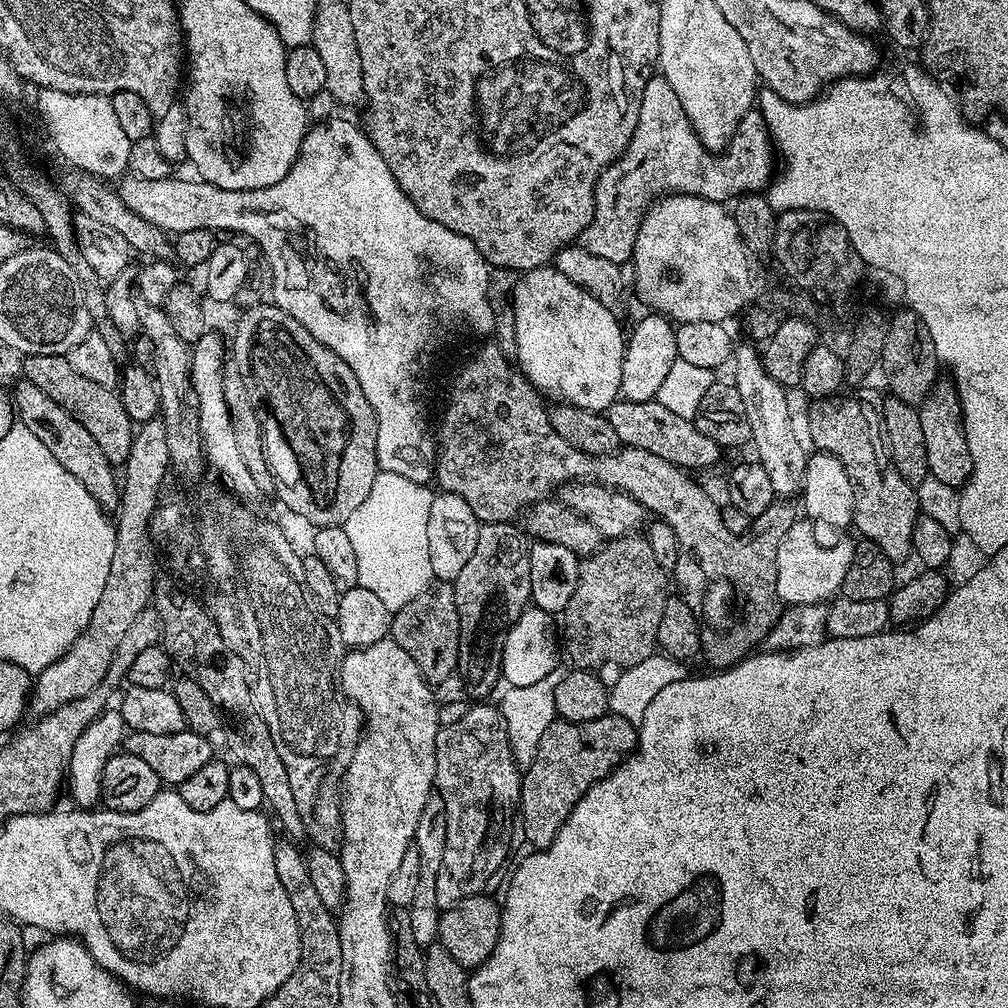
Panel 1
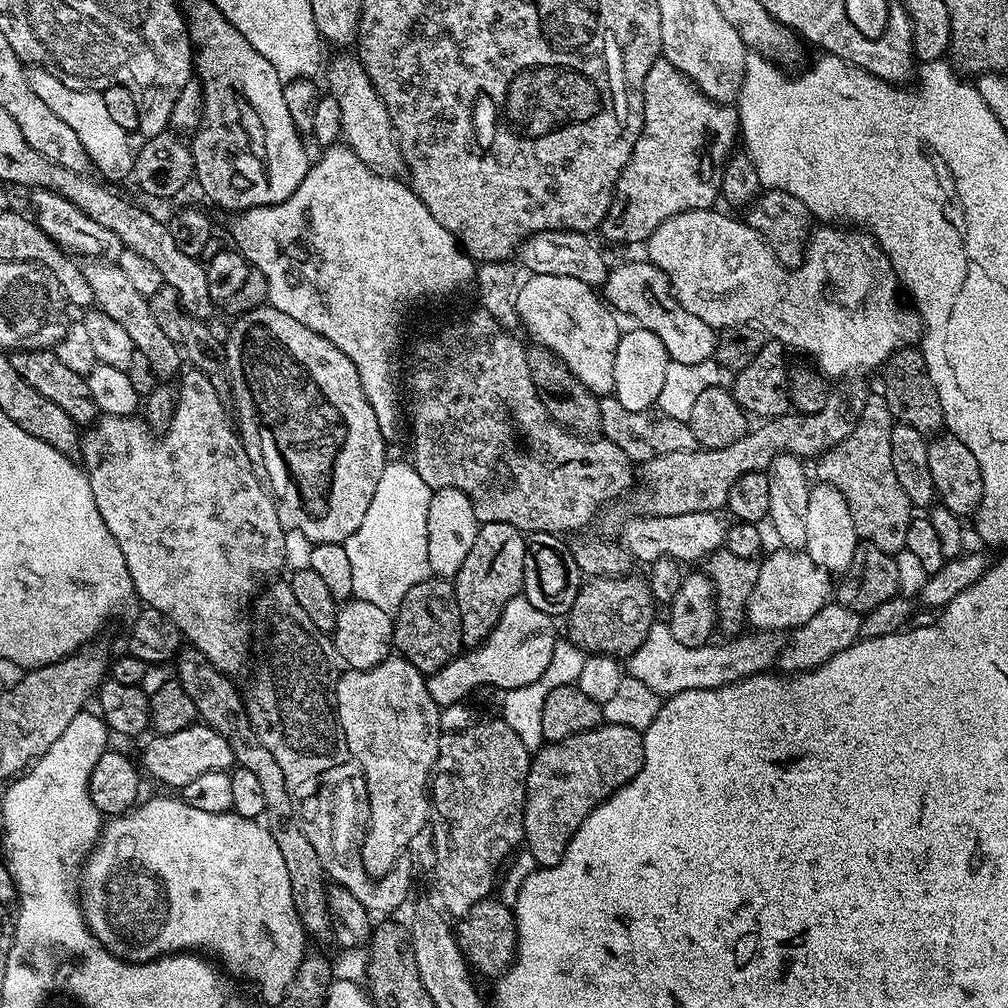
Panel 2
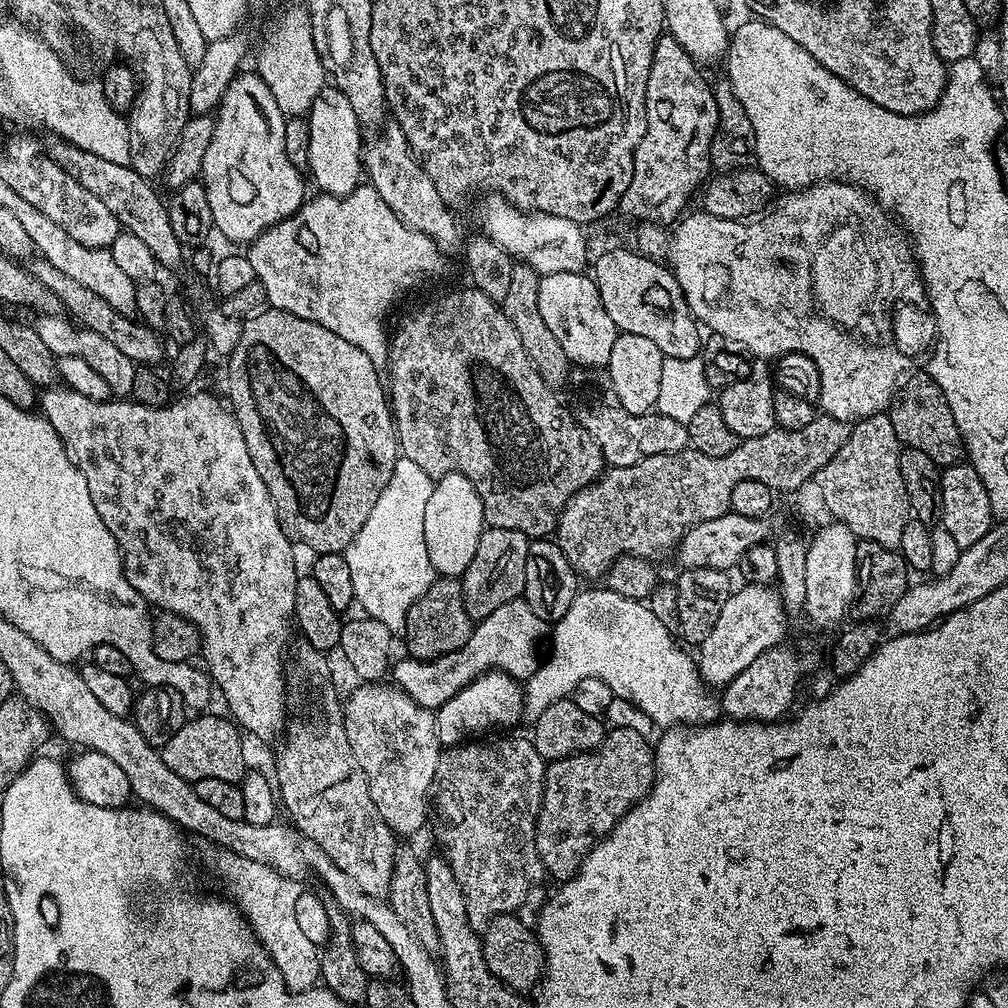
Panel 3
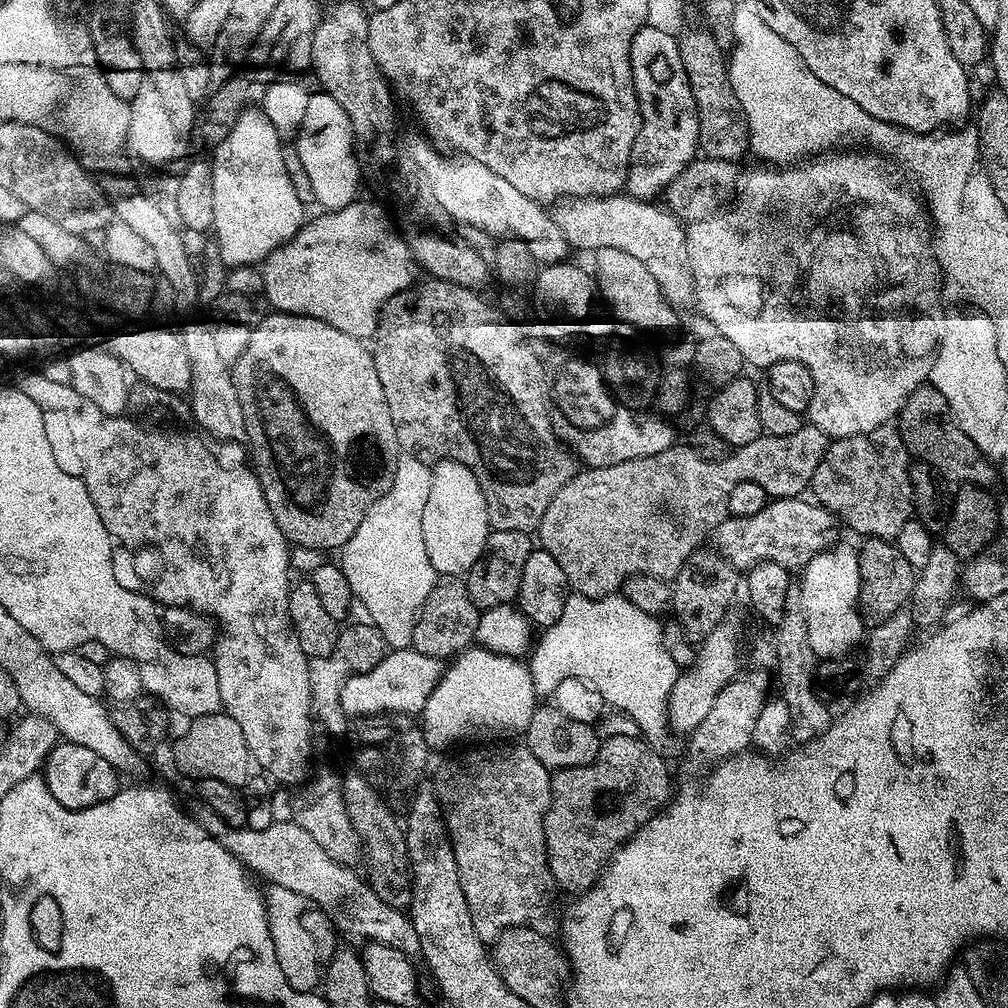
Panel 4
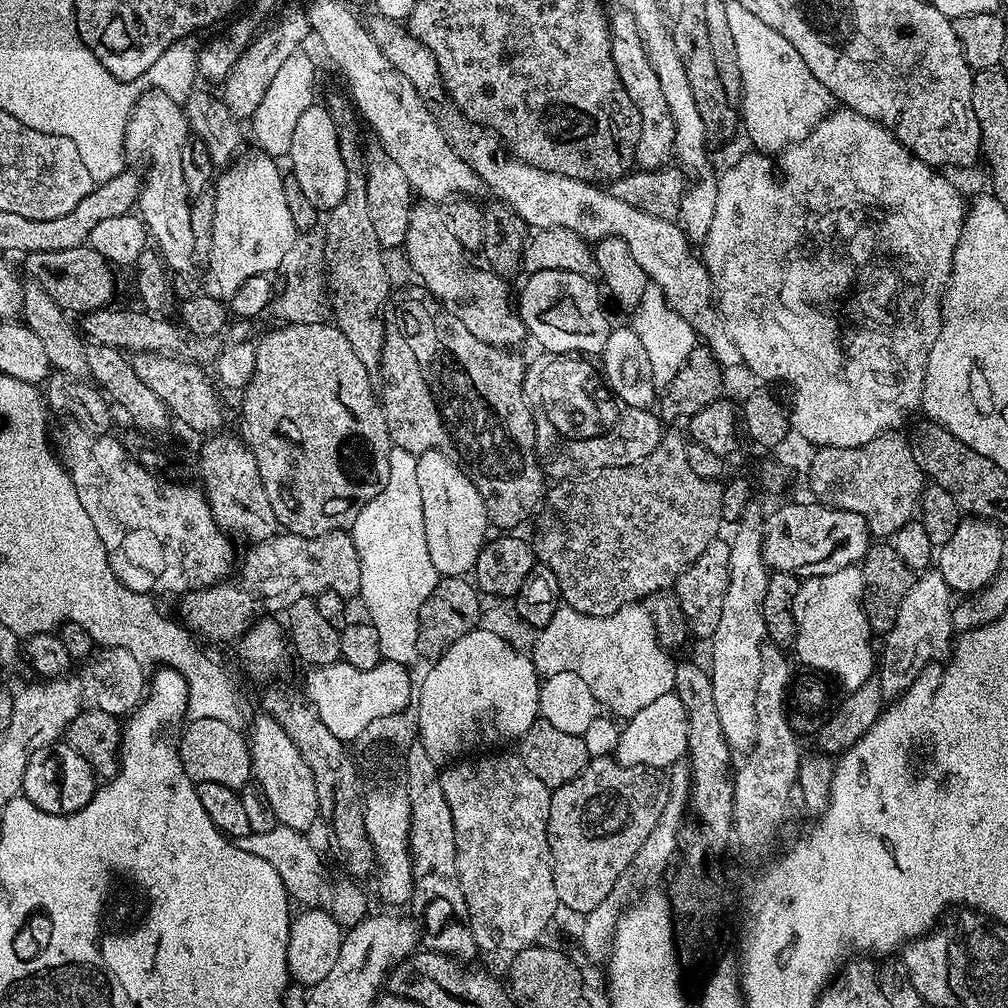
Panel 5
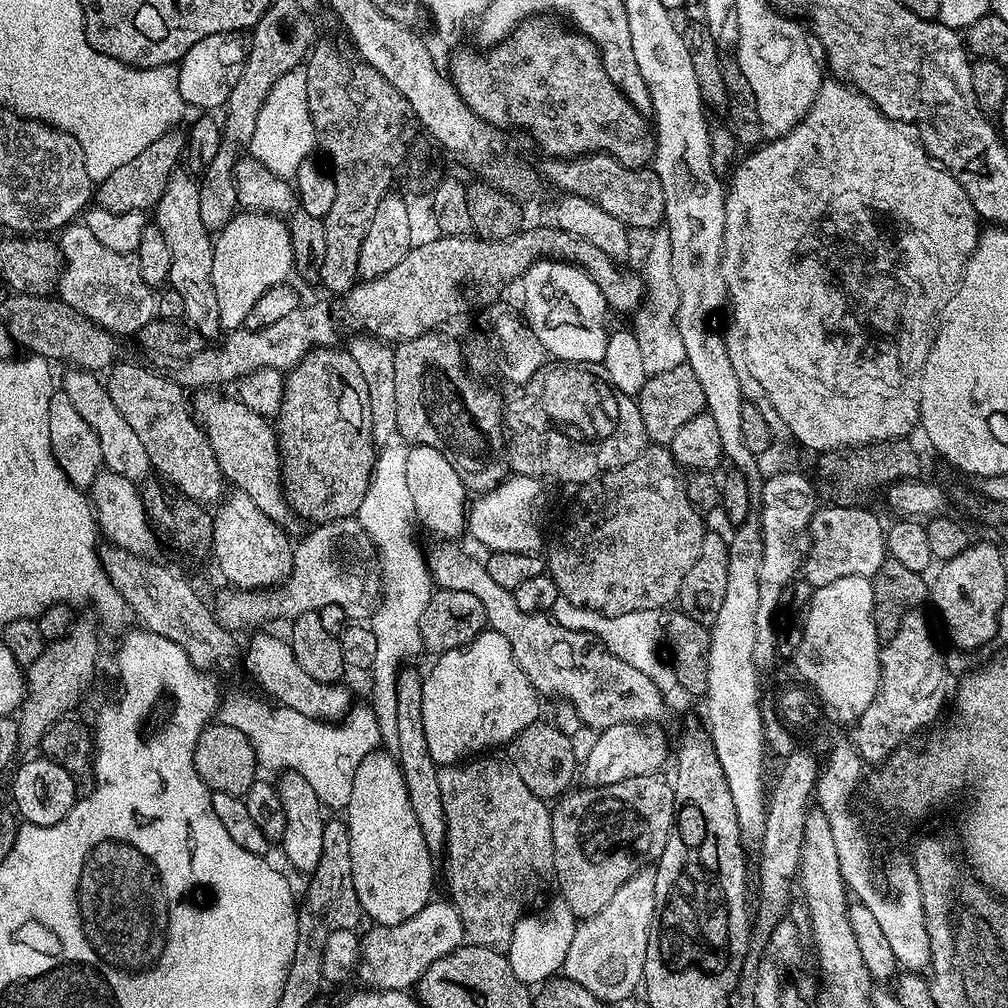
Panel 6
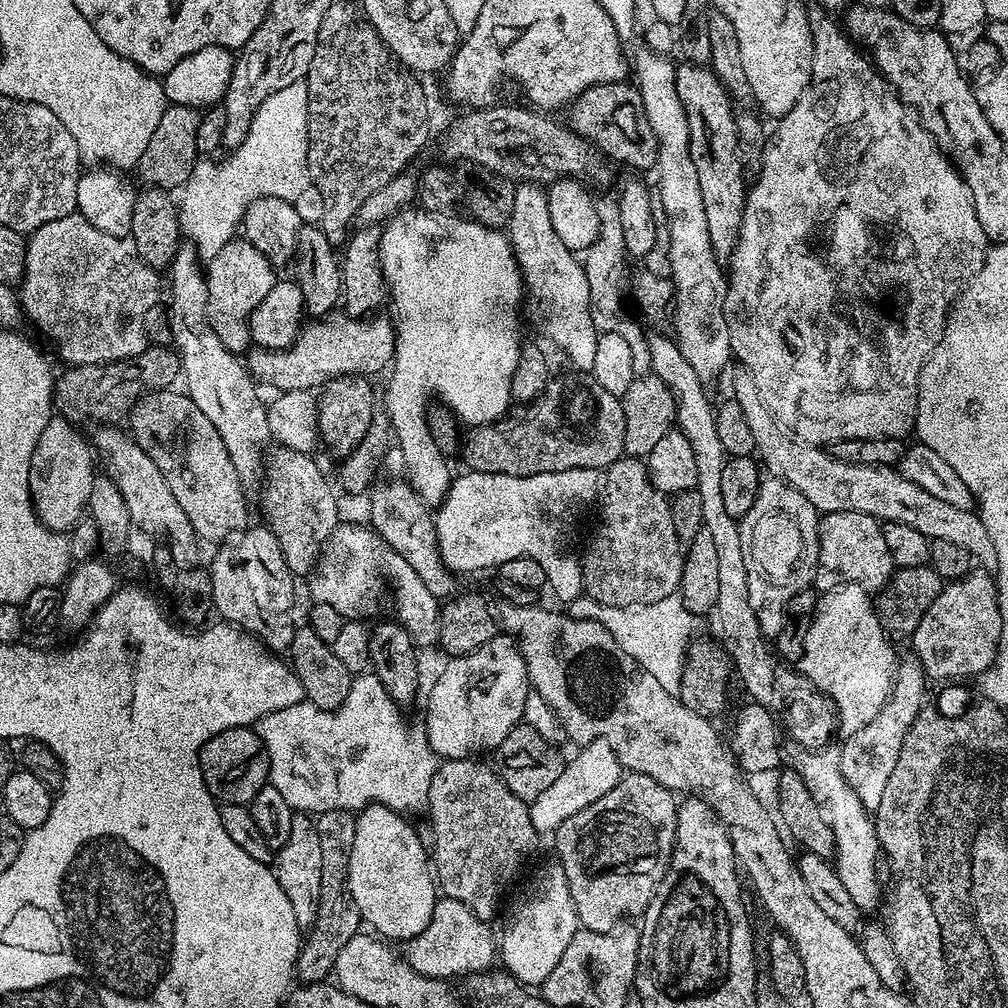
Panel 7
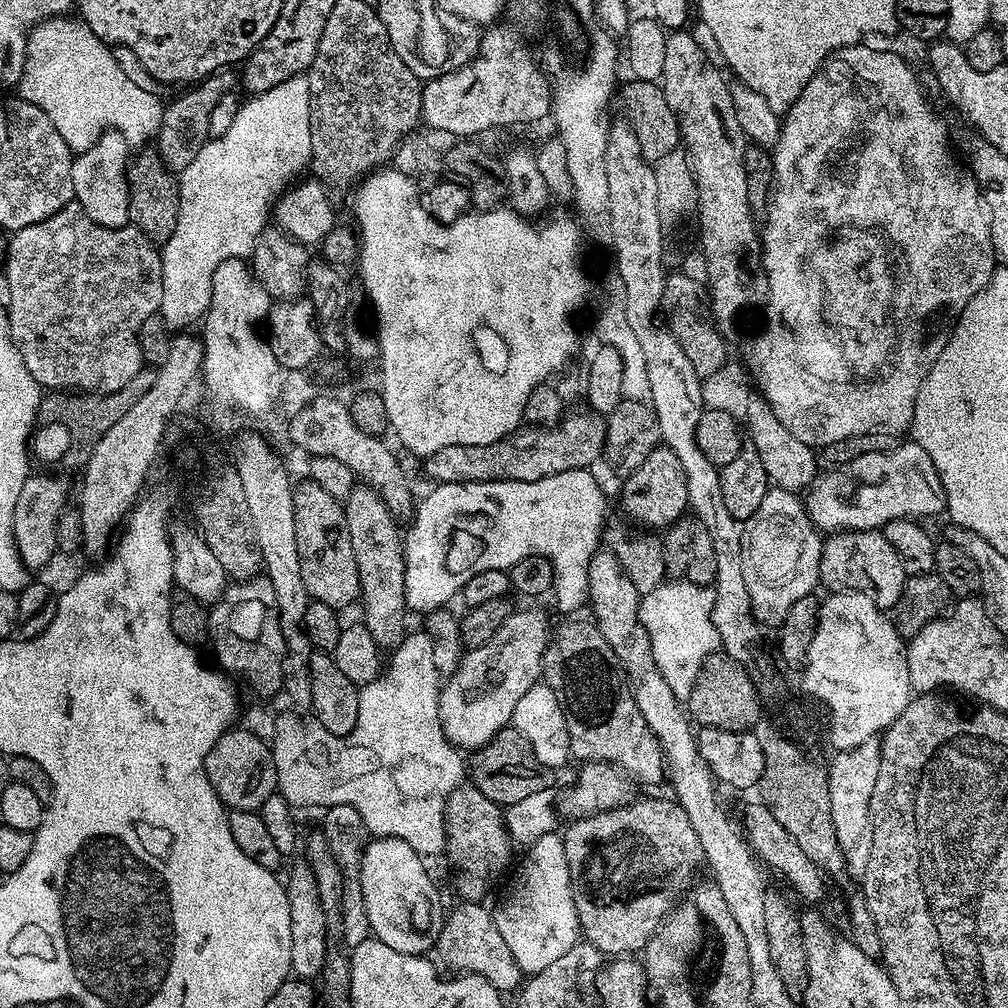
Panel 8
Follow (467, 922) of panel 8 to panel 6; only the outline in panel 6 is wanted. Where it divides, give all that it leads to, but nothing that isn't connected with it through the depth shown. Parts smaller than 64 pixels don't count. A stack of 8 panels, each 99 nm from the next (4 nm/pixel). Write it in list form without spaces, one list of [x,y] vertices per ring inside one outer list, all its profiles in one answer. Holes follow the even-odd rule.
[[[439,898],[429,900],[425,908],[418,910],[414,918],[406,918],[406,922],[398,922],[396,926],[377,924],[369,929],[360,941],[358,976],[360,972],[369,989],[389,992],[411,989],[430,962],[450,954],[466,940],[459,910],[447,899]]]

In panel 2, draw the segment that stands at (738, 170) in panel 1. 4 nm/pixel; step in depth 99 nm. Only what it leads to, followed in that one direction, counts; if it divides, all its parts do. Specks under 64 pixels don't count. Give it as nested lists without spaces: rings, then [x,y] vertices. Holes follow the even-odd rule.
[[[663,58],[656,60],[654,66],[650,66],[650,74],[646,74],[646,82],[644,83],[644,128],[640,132],[638,142],[632,151],[630,162],[622,170],[622,174],[616,183],[616,192],[612,195],[610,202],[610,210],[606,214],[602,225],[602,233],[608,240],[613,240],[616,244],[640,244],[643,245],[654,234],[654,230],[658,226],[662,226],[662,222],[666,222],[666,218],[670,218],[674,214],[682,214],[683,212],[692,212],[695,208],[711,209],[712,204],[718,200],[720,192],[720,177],[725,166],[728,165],[730,157],[733,155],[732,147],[738,144],[738,112],[735,107],[727,104],[717,104],[706,94],[700,92],[700,87],[694,83],[689,76],[682,74],[682,70],[678,70],[674,65]]]

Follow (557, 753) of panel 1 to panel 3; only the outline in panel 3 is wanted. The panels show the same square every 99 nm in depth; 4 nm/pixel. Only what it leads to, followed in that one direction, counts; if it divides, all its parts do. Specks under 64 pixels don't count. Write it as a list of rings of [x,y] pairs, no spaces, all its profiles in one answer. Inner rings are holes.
[[[613,728],[605,735],[602,741],[593,752],[579,752],[573,756],[567,756],[561,760],[551,761],[544,769],[544,793],[542,794],[542,802],[540,803],[540,813],[536,819],[536,852],[540,856],[540,860],[544,864],[544,871],[549,877],[553,876],[556,882],[569,880],[580,868],[580,862],[587,856],[589,850],[604,839],[608,833],[614,830],[614,826],[626,815],[630,809],[640,800],[648,795],[653,784],[656,782],[656,757],[654,755],[653,745],[650,743],[649,737],[643,736],[637,730],[629,728]]]

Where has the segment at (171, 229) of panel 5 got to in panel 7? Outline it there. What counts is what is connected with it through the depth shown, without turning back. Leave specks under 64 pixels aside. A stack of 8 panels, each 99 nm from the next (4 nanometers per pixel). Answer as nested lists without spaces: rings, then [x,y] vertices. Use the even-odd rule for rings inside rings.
[[[181,243],[172,259],[172,304],[170,303],[170,326],[172,327],[172,344],[178,353],[178,363],[182,369],[182,384],[195,406],[210,418],[214,430],[222,434],[230,462],[238,470],[238,478],[246,490],[259,485],[262,480],[262,452],[269,447],[272,431],[268,421],[268,409],[265,401],[260,401],[256,393],[257,381],[242,363],[237,353],[222,346],[214,326],[210,326],[208,313],[208,282],[202,261],[191,243]]]

